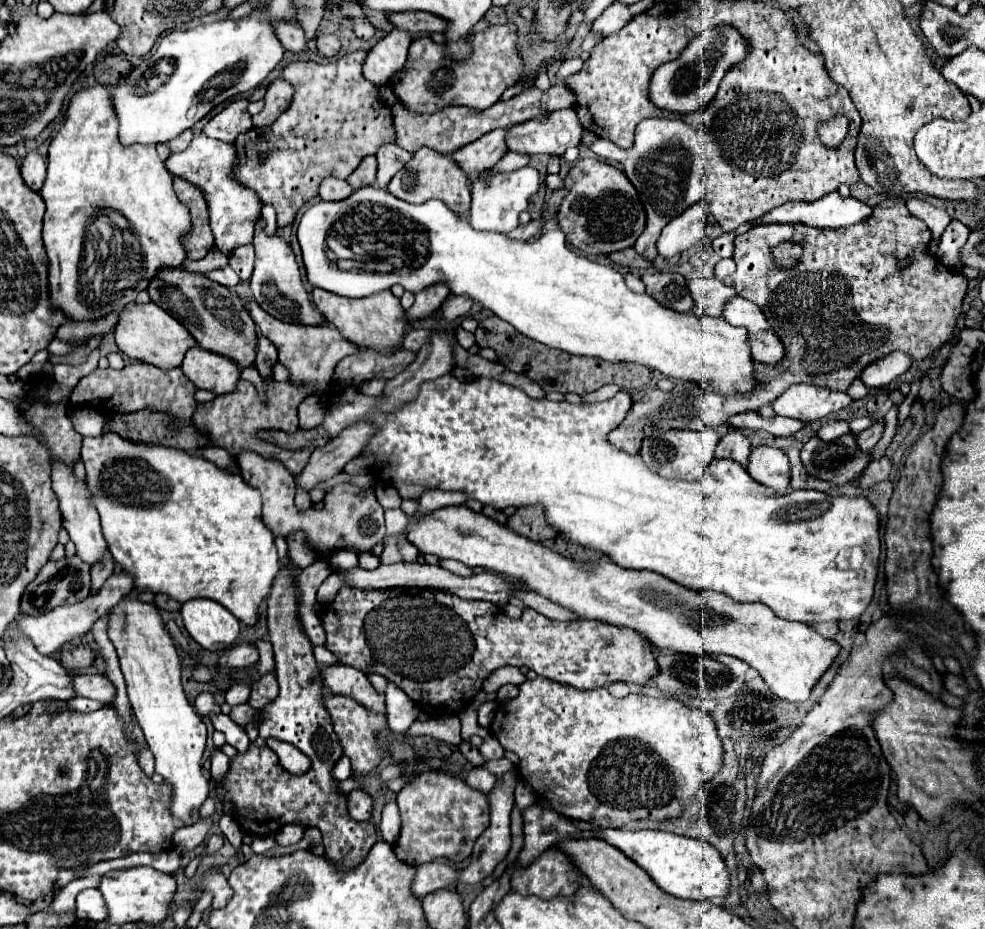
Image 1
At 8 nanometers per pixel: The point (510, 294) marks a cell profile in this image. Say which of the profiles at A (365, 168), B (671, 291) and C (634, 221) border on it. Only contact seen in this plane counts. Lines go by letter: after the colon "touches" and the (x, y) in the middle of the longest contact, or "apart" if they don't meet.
A: touches (364, 186)
B: touches (665, 305)
C: touches (573, 247)

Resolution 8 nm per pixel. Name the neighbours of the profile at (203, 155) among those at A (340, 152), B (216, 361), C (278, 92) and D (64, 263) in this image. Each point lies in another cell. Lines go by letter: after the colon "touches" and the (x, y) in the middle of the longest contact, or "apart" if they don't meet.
A: touches (239, 181)
B: apart
C: apart
D: touches (167, 169)

